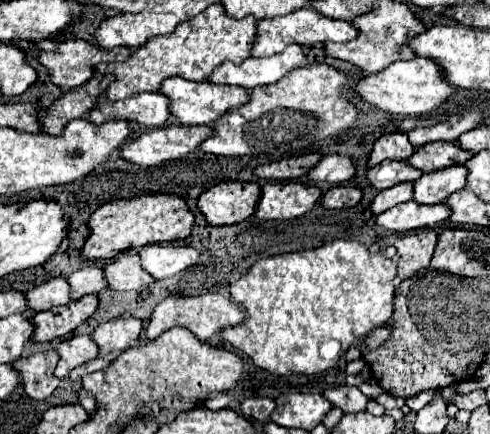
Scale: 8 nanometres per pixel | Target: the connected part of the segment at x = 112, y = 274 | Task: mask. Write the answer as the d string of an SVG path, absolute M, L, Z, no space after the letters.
M120 254L118 258L110 260L104 266L104 276L108 288L112 290L136 290L154 282L154 278L146 276L142 266L138 266L138 254Z

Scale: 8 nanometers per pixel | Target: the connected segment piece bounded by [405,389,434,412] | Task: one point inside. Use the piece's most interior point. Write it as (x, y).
(415, 403)

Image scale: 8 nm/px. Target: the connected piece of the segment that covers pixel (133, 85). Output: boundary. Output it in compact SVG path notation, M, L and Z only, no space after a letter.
M222 4L208 6L196 18L178 24L170 36L150 38L146 44L142 44L142 48L134 50L128 60L98 64L98 68L94 68L96 72L114 76L114 80L110 82L108 90L102 96L108 98L110 102L116 102L140 92L158 92L160 82L170 76L182 76L186 80L200 82L206 80L206 76L210 76L210 72L224 60L242 64L242 60L250 56L254 28L256 20L252 16L248 16L246 20L230 20L226 12L222 12Z

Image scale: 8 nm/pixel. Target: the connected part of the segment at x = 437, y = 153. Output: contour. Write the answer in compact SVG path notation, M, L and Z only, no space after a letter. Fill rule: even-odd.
M430 142L418 148L414 156L408 158L408 162L422 172L434 172L434 170L442 170L454 164L466 164L466 160L470 158L472 154L468 150L462 150L458 144Z

